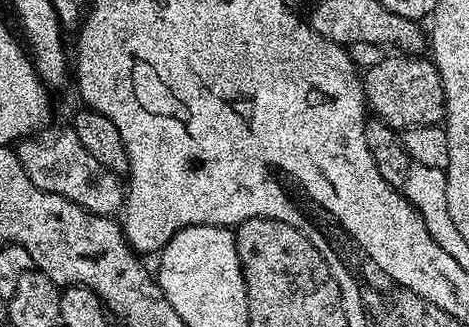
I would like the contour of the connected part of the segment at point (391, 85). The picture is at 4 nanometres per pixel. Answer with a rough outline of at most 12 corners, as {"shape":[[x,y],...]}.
{"shape":[[389,54],[362,75],[375,116],[397,129],[445,122],[431,58]]}

